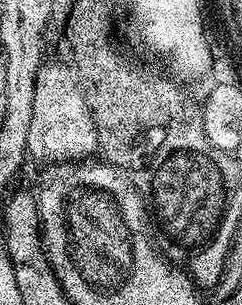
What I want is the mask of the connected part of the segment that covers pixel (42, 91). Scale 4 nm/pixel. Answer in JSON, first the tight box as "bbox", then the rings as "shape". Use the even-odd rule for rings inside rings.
{"bbox":[26,63,99,159],"shape":[[[44,63],[38,69],[32,99],[32,124],[28,126],[26,144],[27,154],[31,158],[90,159],[99,152],[98,132],[86,102],[83,86],[75,70],[69,64],[66,65]]]}

